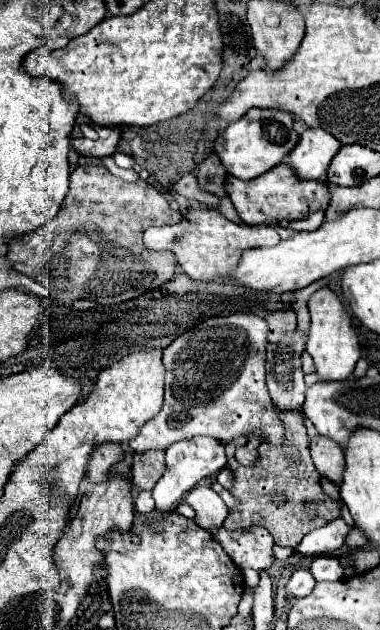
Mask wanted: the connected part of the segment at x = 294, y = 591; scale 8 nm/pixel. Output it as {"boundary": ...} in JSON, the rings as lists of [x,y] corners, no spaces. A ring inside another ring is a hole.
{"boundary":[[[302,567],[292,573],[292,579],[286,585],[286,593],[288,597],[304,597],[314,589],[314,585],[316,585],[316,579],[312,577],[310,569]]]}

